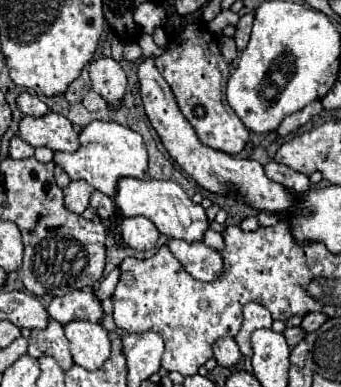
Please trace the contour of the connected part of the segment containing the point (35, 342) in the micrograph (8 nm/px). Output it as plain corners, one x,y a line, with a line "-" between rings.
55,319
49,321
47,329
33,329
31,331
27,355
31,355
31,357
51,355
51,357
55,357
55,361
59,363
59,367
63,371
69,371
73,367
69,341
63,333
63,325
57,323

